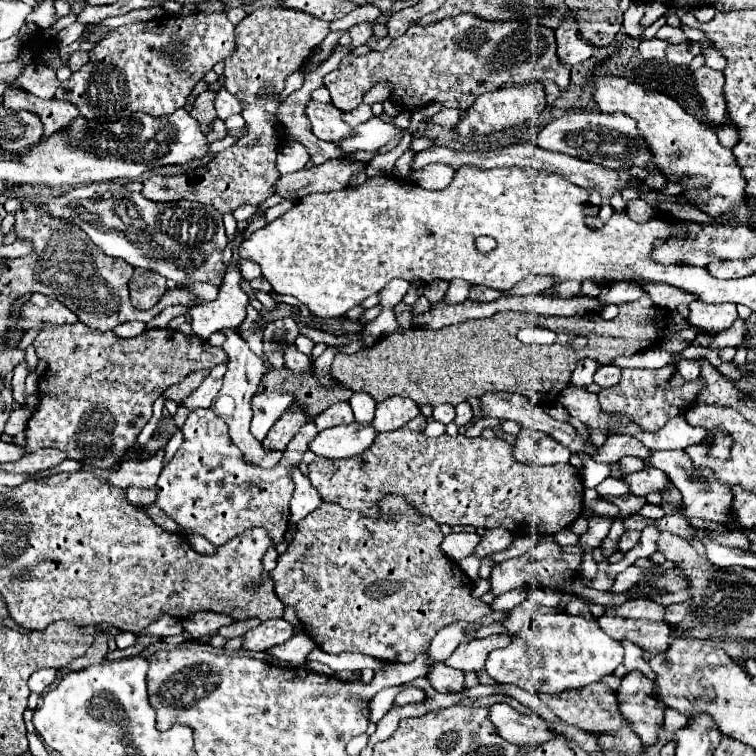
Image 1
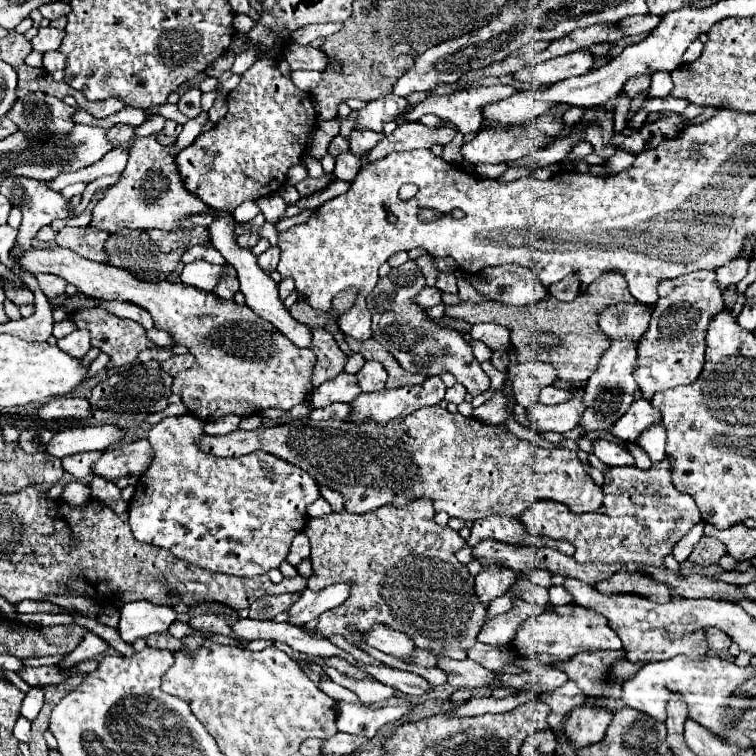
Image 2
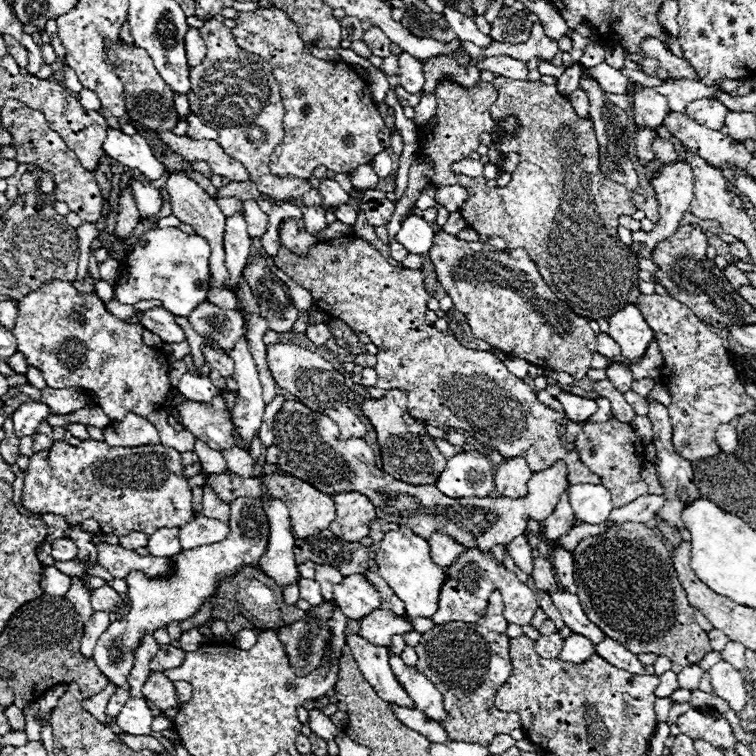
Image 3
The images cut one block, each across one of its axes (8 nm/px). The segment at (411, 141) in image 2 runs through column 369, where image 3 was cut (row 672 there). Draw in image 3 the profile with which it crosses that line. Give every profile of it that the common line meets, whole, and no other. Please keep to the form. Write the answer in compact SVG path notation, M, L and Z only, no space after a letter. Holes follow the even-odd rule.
M152 672L150 680L142 688L142 694L144 698L152 700L158 710L168 710L178 704L174 684L162 672Z

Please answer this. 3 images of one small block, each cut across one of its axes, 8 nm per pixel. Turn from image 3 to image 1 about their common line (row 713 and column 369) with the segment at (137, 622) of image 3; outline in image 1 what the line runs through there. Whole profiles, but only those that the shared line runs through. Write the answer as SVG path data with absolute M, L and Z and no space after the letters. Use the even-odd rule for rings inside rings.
M360 104L358 108L350 110L344 114L344 120L350 124L350 126L360 126L362 122L370 120L374 114L372 114L372 108L368 104Z

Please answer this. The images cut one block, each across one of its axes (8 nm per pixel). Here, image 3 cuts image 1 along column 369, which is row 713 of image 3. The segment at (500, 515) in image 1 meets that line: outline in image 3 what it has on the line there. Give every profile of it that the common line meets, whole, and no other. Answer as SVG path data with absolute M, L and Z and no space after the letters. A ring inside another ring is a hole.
M494 592L490 596L488 602L488 610L486 616L474 624L460 624L452 628L452 634L448 634L448 624L442 626L434 626L432 630L422 634L422 640L418 646L414 646L414 650L418 652L418 672L426 674L430 678L430 682L438 688L438 692L442 692L444 704L446 704L446 712L450 714L446 722L442 722L440 726L448 732L450 738L458 740L458 742L476 742L482 746L488 746L494 736L498 734L510 734L514 728L520 728L520 716L516 712L500 712L494 706L494 696L498 692L498 688L502 684L506 684L506 680L512 674L512 658L508 652L508 636L506 636L506 628L508 622L502 618L502 596L498 592Z

